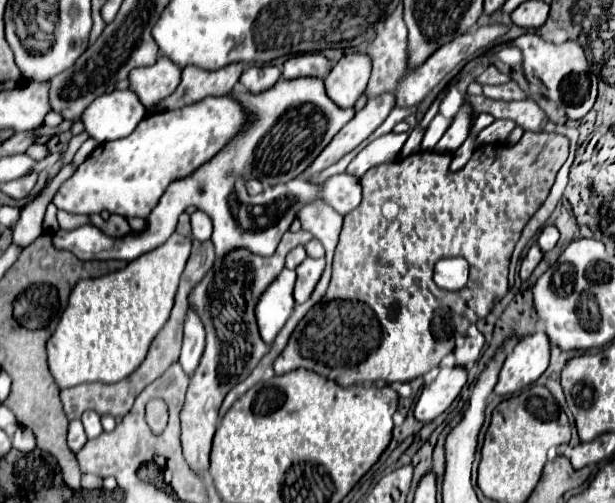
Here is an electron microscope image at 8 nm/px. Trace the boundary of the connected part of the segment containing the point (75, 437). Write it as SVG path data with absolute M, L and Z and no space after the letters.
M73 419L69 421L69 433L67 433L67 445L73 453L77 453L83 445L87 443L87 435L83 431L83 425L79 419Z

